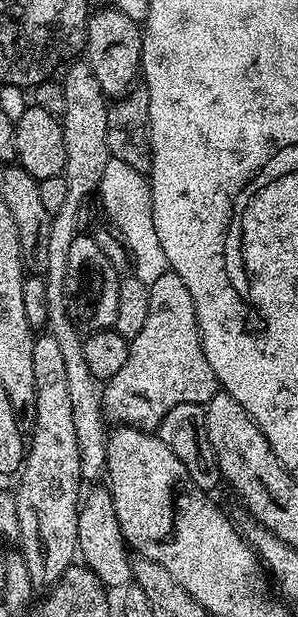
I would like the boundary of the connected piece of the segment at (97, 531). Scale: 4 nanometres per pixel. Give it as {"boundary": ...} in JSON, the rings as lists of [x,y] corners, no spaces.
{"boundary":[[[108,488],[93,490],[84,495],[77,512],[77,553],[80,561],[107,588],[124,588],[133,582],[133,558],[127,545],[119,516],[115,512],[113,493]]]}

